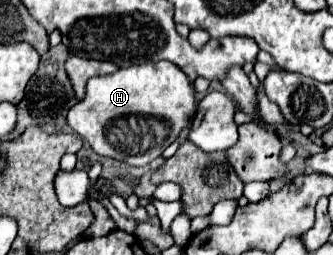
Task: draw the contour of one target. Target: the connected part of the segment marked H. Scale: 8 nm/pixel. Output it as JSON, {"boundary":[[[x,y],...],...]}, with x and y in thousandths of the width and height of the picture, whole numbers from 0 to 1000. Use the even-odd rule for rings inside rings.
{"boundary":[[[480,235],[474,251],[456,243],[408,251],[390,267],[360,267],[330,298],[270,306],[258,337],[258,384],[204,439],[204,494],[228,525],[240,525],[246,549],[270,557],[288,604],[366,627],[390,651],[438,651],[535,541],[547,502],[577,486],[589,439],[595,439],[595,400],[565,306],[517,243]]]}

